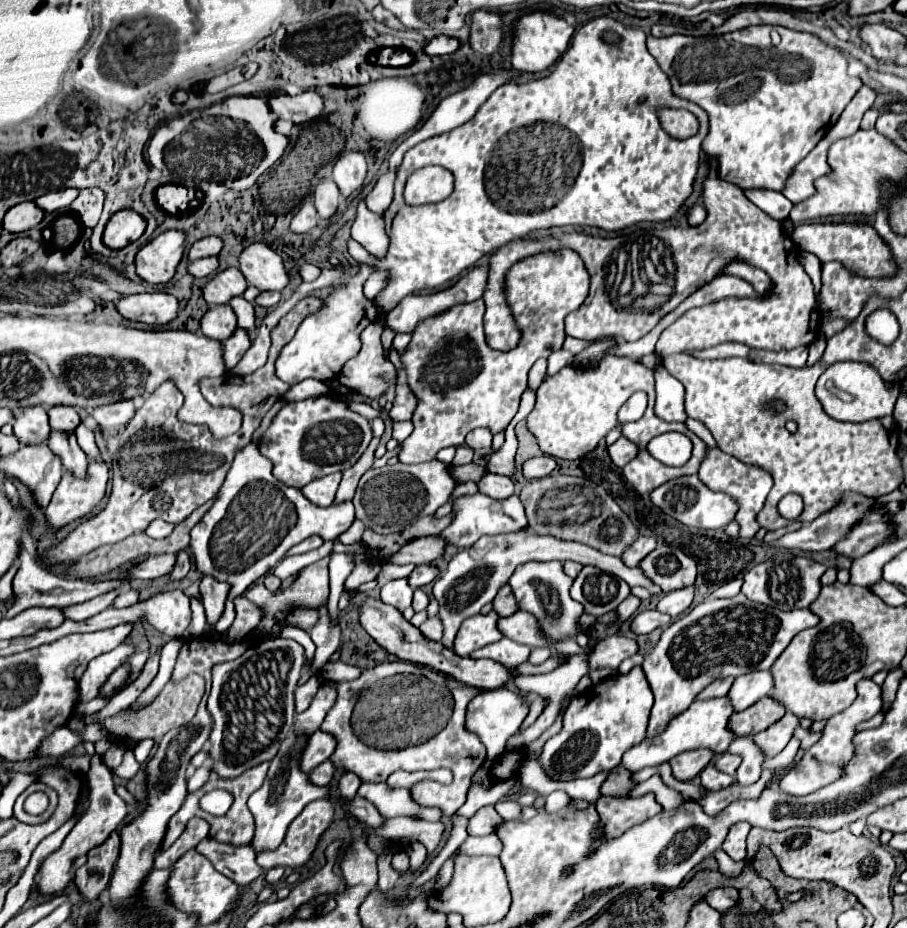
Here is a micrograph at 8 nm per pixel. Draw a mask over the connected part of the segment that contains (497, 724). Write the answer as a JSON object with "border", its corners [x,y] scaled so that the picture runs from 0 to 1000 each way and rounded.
{"border":[[[560,741],[538,744],[538,746],[527,748],[518,756],[518,763],[516,763],[516,769],[514,769],[514,784],[529,793],[531,802],[538,808],[538,817],[545,819],[549,813],[553,813],[558,808],[558,797],[567,789],[573,787],[578,774],[582,772],[582,765],[584,765],[584,759],[573,746],[567,746],[567,744],[560,744]]]}

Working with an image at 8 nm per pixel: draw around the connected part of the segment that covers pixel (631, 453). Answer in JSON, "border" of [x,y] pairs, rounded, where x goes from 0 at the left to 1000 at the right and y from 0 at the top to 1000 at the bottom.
{"border":[[[681,472],[675,481],[670,481],[670,489],[681,504],[688,504],[695,496],[703,491],[703,481],[692,472]]]}

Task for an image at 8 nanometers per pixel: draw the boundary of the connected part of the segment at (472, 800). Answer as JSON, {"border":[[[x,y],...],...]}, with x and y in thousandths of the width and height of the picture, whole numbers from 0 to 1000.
{"border":[[[560,843],[545,847],[545,851],[534,849],[531,845],[525,845],[525,847],[520,845],[516,851],[516,860],[514,860],[512,869],[505,873],[505,877],[512,881],[520,881],[529,871],[534,871],[538,866],[547,866],[556,858],[558,851],[560,851]]]}

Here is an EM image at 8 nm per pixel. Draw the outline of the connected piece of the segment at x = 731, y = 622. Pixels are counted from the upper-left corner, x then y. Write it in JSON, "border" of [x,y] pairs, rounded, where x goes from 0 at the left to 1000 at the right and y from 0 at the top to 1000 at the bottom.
{"border":[[[820,640],[800,647],[778,647],[761,662],[741,670],[723,698],[710,709],[710,726],[721,746],[712,795],[730,791],[743,772],[756,765],[767,750],[787,733],[800,728],[818,728],[831,722],[849,722],[856,709],[867,700],[871,690],[893,675],[902,672],[902,664],[889,657],[862,659],[825,647]]]}

